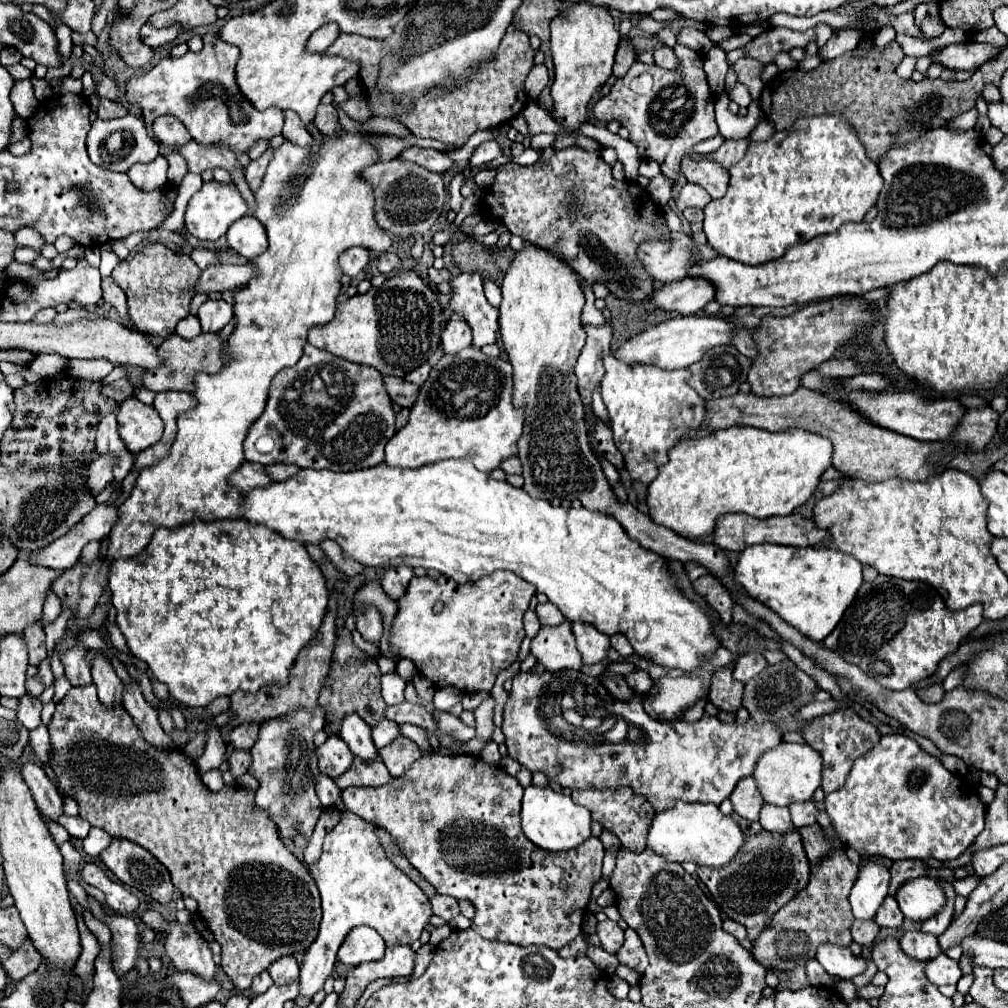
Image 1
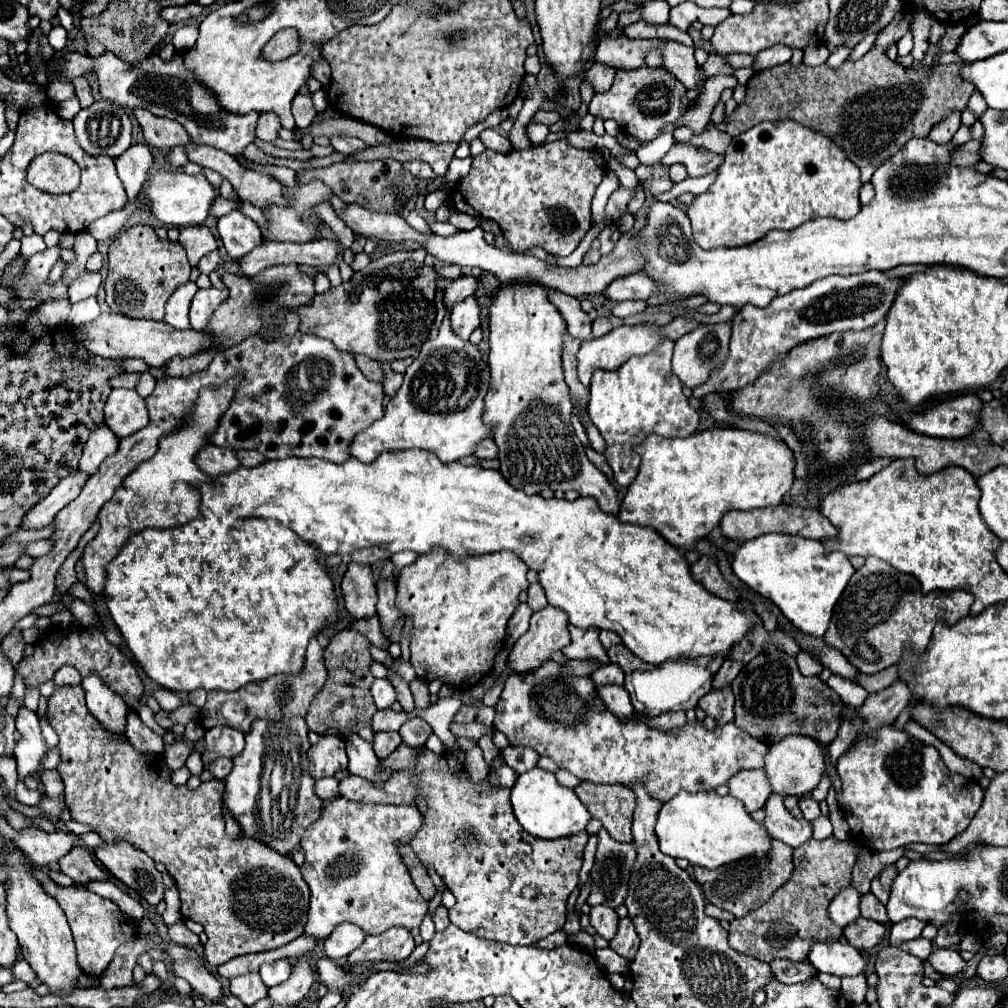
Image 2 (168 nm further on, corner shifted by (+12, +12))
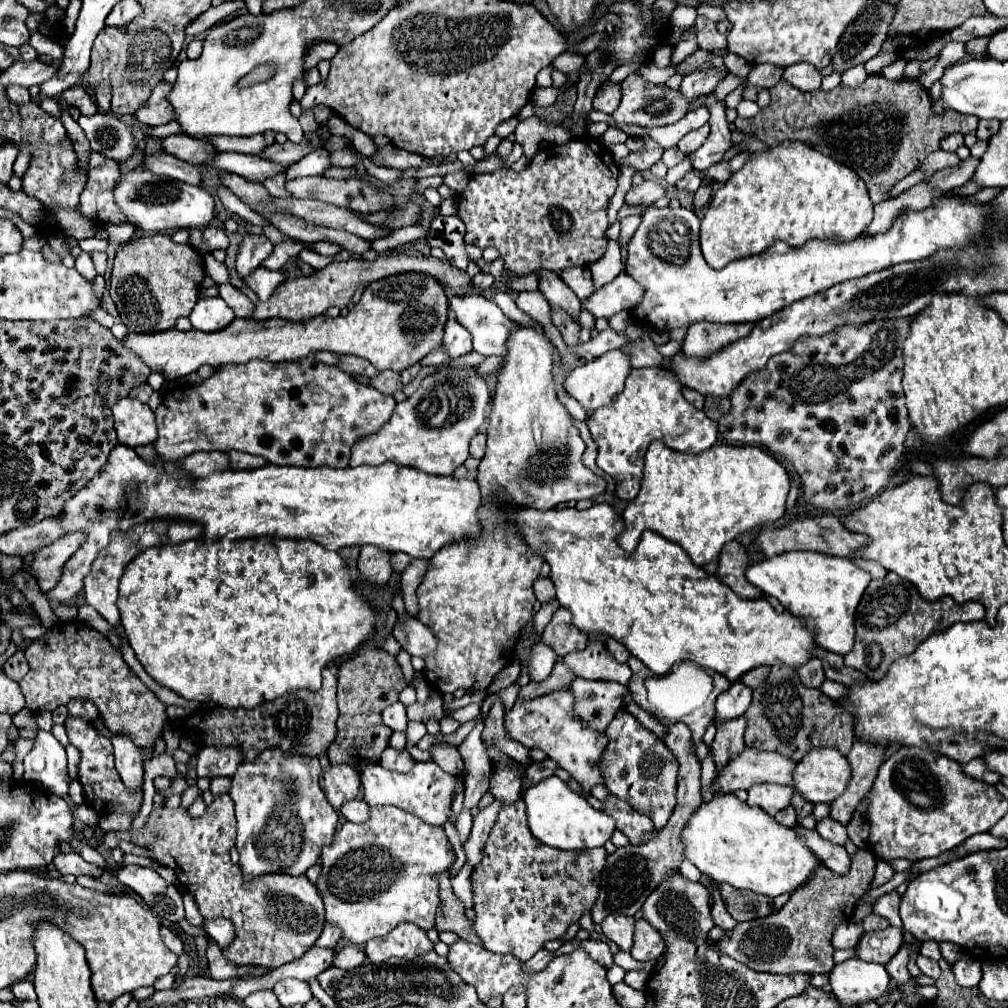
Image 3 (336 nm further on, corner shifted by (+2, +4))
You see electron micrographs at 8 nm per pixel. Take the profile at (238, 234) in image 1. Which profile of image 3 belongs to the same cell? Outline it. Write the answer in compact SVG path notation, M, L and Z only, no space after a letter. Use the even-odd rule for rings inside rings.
M247 235L237 253L237 273L241 279L249 277L263 259L267 259L273 251L273 243L265 235Z

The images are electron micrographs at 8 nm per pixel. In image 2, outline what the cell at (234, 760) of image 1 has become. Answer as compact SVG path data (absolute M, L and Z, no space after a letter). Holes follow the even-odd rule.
M215 759L211 765L209 765L209 771L217 777L217 779L225 779L227 773L231 773L231 759Z

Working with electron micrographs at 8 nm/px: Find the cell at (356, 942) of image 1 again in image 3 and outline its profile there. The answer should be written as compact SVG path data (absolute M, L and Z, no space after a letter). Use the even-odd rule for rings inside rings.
M345 945L343 949L337 951L337 955L333 959L333 967L345 969L345 971L361 967L363 963L365 963L365 953L357 945Z

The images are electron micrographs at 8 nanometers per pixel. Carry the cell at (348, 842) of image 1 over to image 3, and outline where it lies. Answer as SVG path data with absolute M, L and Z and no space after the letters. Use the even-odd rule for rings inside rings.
M373 807L367 823L343 823L335 833L333 843L321 851L321 861L323 871L315 885L323 897L327 921L343 931L343 939L351 943L367 943L369 939L387 935L403 921L411 921L421 929L431 929L439 905L437 873L447 871L453 865L455 855L449 851L443 827L433 827L397 807Z

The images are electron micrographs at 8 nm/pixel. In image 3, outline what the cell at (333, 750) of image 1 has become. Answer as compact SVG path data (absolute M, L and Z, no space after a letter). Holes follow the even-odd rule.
M347 763L331 765L327 771L323 771L321 789L329 799L329 803L335 807L335 811L341 811L343 803L359 795L361 779L359 779L359 773Z

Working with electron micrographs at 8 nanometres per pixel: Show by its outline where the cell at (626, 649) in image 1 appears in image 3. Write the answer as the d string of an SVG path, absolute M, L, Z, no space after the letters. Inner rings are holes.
M609 639L609 641L605 643L605 647L607 647L609 655L611 655L615 661L619 661L619 663L627 663L627 659L629 659L631 653L627 651L625 645L621 645L621 643L615 641L615 639Z

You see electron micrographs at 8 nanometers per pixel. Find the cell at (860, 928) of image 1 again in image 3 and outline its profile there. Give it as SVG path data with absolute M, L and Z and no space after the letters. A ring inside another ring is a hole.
M887 927L883 931L865 933L859 941L857 953L863 961L885 965L901 949L901 945L903 945L903 931L897 927Z

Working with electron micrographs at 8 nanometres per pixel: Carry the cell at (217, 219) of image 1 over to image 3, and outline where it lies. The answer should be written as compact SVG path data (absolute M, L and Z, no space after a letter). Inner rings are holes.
M141 167L123 173L115 185L115 203L125 215L125 223L141 231L169 231L169 229L205 229L213 219L213 197L195 185L169 179L165 175L149 173Z

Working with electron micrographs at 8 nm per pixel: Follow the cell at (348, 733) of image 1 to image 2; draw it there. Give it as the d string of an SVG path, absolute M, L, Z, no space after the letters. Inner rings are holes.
M347 735L345 745L347 745L347 757L349 757L347 769L351 775L359 775L377 783L383 783L389 779L391 771L379 769L379 759L369 741L365 741L359 735Z

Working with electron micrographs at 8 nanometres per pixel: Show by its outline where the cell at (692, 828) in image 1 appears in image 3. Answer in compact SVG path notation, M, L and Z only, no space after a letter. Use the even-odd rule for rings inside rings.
M733 793L715 795L709 803L703 803L685 827L683 843L685 859L701 873L717 883L729 883L735 889L767 897L797 891L823 865L795 829L777 823L771 815L761 811L761 807L749 807Z

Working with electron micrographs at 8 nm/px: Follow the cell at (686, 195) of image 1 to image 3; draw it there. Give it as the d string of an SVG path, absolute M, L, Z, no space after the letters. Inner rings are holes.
M643 181L641 185L633 185L627 191L625 203L627 205L651 205L663 195L665 195L665 187L663 185L659 185L655 181Z

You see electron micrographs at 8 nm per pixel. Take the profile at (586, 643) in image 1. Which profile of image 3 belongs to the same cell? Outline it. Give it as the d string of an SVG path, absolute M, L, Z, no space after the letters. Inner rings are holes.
M591 641L587 649L575 651L563 657L563 663L583 679L595 679L595 681L617 681L621 685L629 685L631 669L627 663L619 665L611 659L609 651L603 643Z

